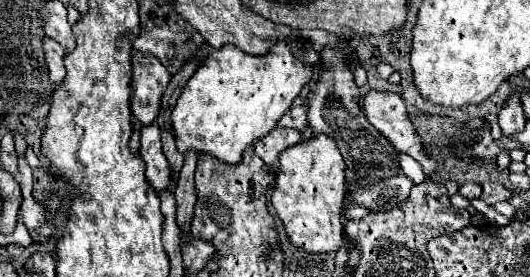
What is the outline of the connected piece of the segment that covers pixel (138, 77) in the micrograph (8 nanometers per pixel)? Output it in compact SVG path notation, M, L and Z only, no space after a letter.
M150 53L132 55L132 113L142 125L154 123L160 111L160 97L168 87L170 71Z

